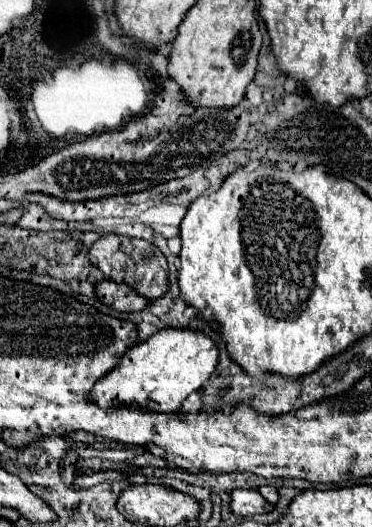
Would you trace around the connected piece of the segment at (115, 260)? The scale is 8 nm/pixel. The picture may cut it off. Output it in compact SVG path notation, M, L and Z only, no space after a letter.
M101 236L91 248L87 258L91 260L93 266L97 266L109 280L127 284L137 290L139 296L147 300L157 300L169 290L169 270L167 270L167 260L165 256L153 246L147 244L139 238L127 238L127 236Z

